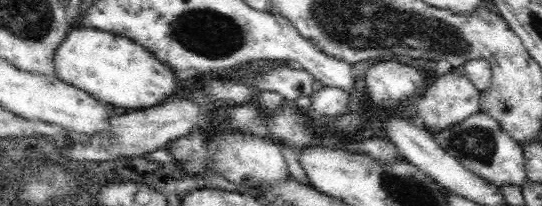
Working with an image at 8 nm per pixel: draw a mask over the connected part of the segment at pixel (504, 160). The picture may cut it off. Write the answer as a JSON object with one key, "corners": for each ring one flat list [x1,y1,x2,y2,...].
{"corners":[[475,112,468,116,463,122,453,124,445,130,432,132,428,126,418,118,418,115,408,116,407,120,415,122,418,126,429,131,429,135,435,139,440,148,443,148,450,156,455,157,467,169,484,178,487,182,495,186,501,184,515,184,521,186,525,182,525,160,522,154,522,146,509,136,501,125,489,114,484,112]]}

